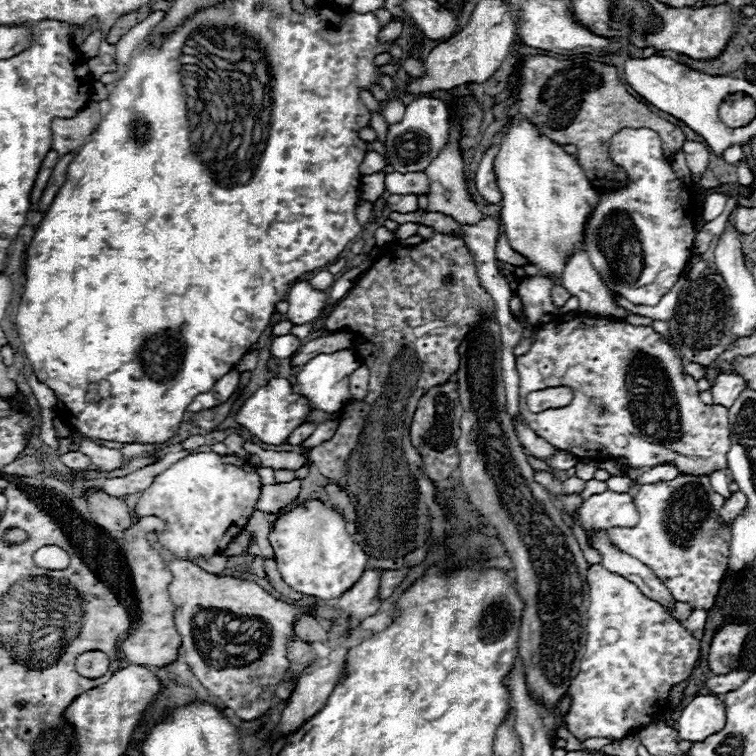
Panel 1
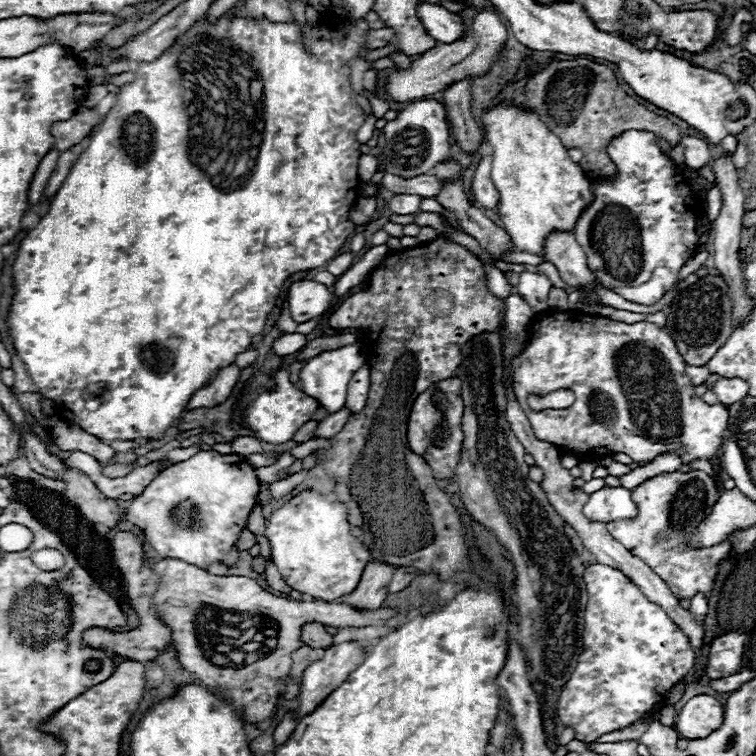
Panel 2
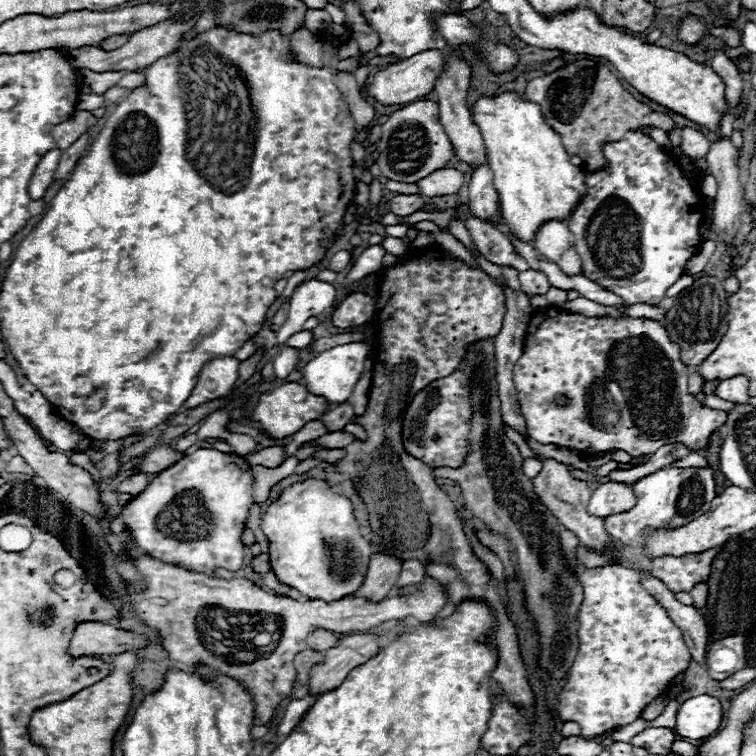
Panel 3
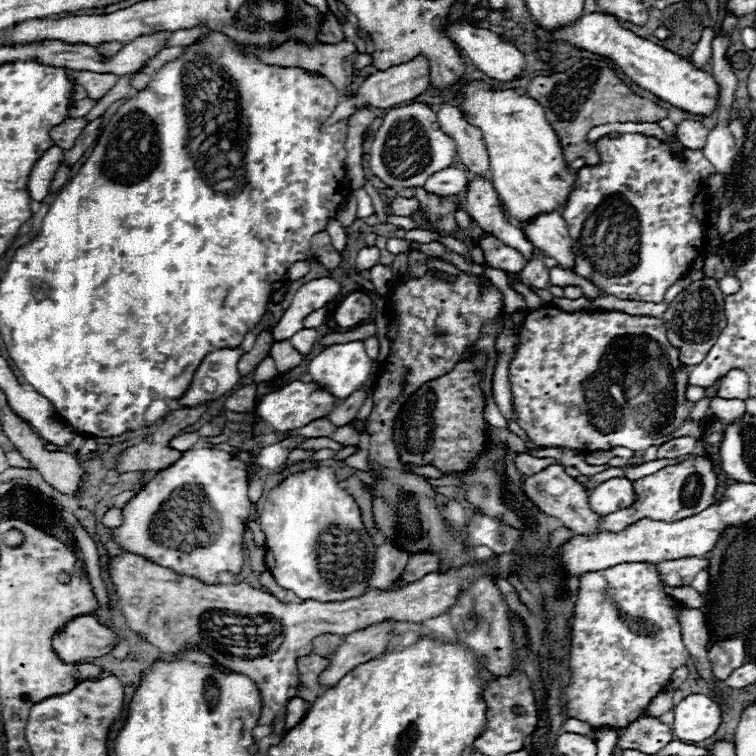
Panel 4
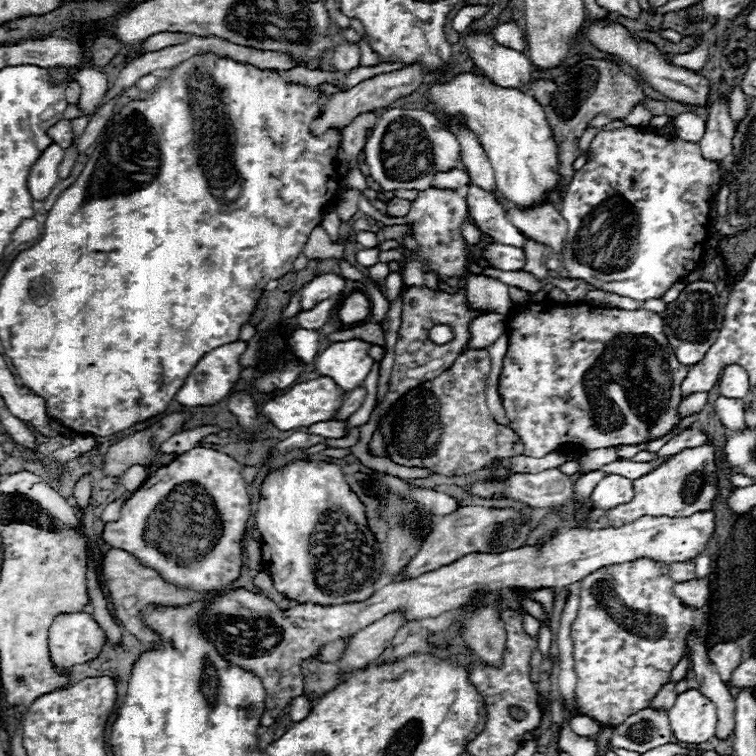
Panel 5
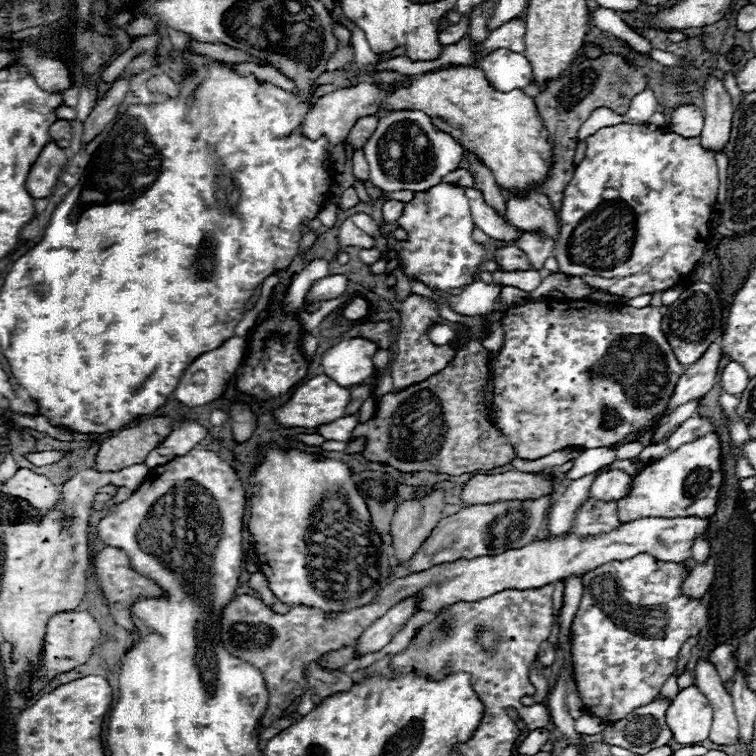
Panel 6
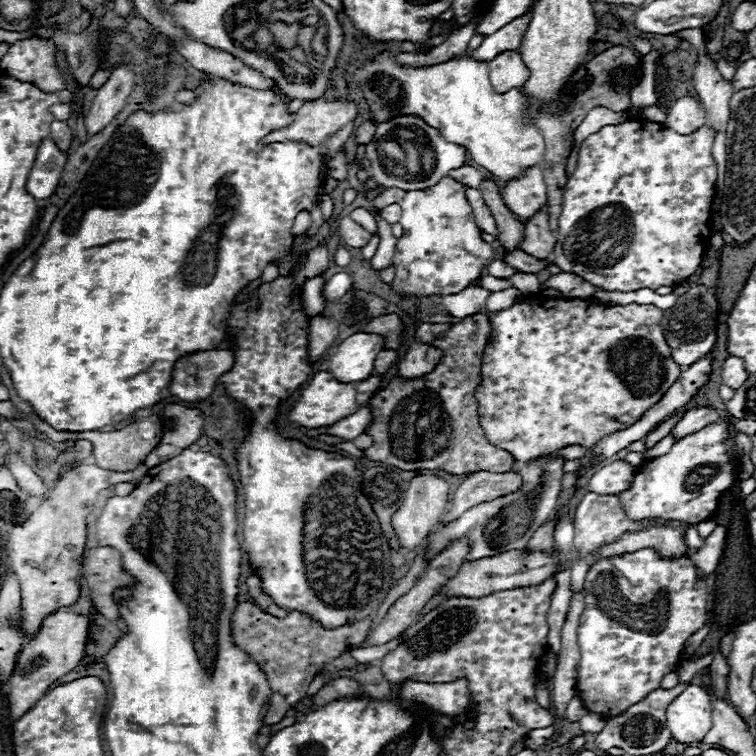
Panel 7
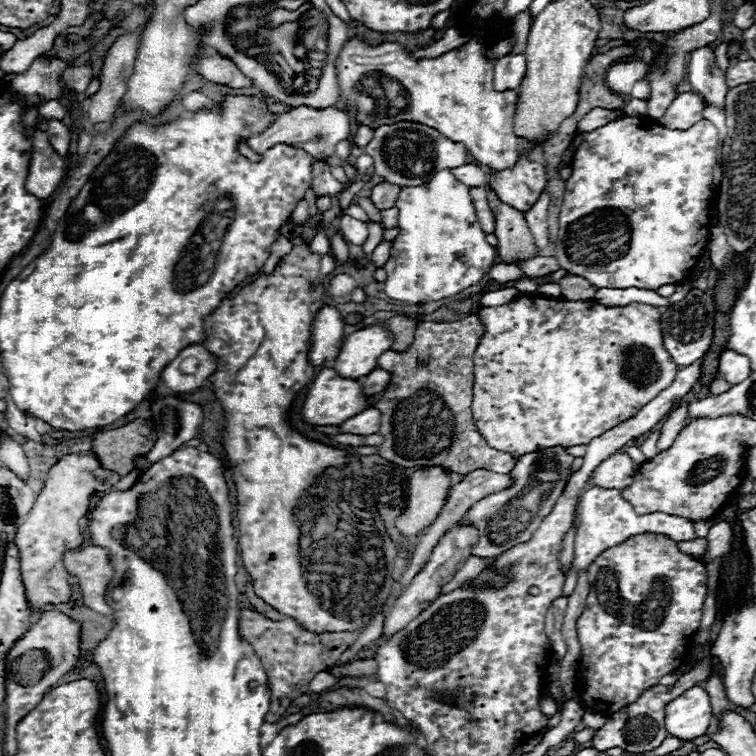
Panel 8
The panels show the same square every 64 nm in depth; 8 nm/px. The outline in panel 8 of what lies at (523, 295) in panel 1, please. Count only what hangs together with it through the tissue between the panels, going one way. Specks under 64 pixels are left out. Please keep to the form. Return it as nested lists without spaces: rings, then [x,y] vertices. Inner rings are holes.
[[[548,186],[542,190],[542,194],[538,196],[538,200],[534,202],[534,206],[530,210],[524,212],[524,218],[528,222],[528,228],[536,240],[538,250],[544,250],[548,246],[548,206],[550,206],[550,192]]]

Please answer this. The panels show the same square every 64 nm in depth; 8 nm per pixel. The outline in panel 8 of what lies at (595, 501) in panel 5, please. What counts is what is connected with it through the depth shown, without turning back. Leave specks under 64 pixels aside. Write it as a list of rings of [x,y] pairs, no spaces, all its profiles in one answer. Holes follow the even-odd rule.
[[[620,448],[618,452],[614,452],[612,456],[608,456],[596,470],[592,476],[592,484],[594,486],[602,486],[602,488],[626,488],[630,482],[626,482],[628,478],[632,478],[636,474],[638,466],[632,462],[632,458],[624,452],[624,448]]]

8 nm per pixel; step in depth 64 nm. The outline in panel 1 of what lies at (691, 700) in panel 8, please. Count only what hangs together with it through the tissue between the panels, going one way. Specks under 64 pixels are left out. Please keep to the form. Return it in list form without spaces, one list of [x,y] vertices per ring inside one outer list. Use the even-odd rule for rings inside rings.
[[[696,696],[692,702],[682,710],[680,718],[674,722],[682,740],[688,742],[702,742],[710,734],[724,728],[726,722],[726,708],[724,702],[716,696]]]

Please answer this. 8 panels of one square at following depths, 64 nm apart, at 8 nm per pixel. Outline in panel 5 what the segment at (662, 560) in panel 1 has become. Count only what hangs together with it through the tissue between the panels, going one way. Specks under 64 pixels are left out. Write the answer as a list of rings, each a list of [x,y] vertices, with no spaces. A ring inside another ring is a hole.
[[[710,442],[694,448],[684,448],[674,454],[668,462],[650,470],[648,474],[634,480],[634,498],[626,504],[610,510],[612,526],[628,524],[640,516],[690,516],[696,512],[708,512],[716,498],[716,450]],[[674,562],[670,564],[670,576],[674,582],[684,582],[694,578],[694,562]]]

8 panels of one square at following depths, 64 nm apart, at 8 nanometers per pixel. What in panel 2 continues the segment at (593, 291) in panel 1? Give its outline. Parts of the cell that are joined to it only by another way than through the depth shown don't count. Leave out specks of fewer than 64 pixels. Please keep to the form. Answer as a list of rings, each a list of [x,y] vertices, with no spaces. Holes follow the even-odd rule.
[[[554,230],[544,242],[544,258],[552,262],[570,288],[580,284],[598,284],[596,276],[586,266],[586,256],[570,232]]]

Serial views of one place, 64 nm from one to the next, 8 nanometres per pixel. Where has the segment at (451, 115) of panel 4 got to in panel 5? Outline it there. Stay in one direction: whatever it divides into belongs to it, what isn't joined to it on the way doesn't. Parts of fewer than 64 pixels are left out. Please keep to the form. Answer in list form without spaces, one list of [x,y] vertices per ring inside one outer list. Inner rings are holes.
[[[452,128],[452,132],[456,134],[456,138],[458,138],[458,142],[460,142],[460,148],[462,148],[462,152],[460,152],[462,164],[464,164],[464,168],[466,168],[468,176],[470,176],[470,182],[476,184],[476,186],[480,186],[480,188],[486,190],[486,192],[492,192],[492,194],[496,196],[496,200],[500,202],[502,196],[500,196],[500,192],[496,190],[496,186],[494,186],[492,166],[490,166],[486,154],[484,154],[482,146],[478,144],[476,136],[474,136],[470,130],[466,130],[466,128],[458,128],[458,130]]]

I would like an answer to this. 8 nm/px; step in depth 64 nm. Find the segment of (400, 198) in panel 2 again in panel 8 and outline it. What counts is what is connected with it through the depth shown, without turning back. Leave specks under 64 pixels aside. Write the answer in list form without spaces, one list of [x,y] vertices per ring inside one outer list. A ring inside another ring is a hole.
[[[396,208],[382,210],[382,212],[380,212],[380,216],[382,216],[382,228],[384,228],[384,230],[396,228],[396,218],[398,218],[398,210],[396,210]]]

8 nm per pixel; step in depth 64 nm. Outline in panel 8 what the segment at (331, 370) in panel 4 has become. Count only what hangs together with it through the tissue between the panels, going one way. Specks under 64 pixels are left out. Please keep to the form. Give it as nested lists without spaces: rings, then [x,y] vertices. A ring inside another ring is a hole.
[[[380,322],[362,328],[344,340],[340,354],[334,360],[334,370],[344,378],[354,380],[366,376],[376,368],[380,354],[390,350],[392,342],[394,334],[386,330]]]

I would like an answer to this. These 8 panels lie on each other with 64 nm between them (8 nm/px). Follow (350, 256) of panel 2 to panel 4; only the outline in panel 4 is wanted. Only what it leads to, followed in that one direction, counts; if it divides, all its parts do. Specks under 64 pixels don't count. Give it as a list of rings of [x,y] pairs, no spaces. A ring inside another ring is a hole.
[[[335,219],[328,224],[326,231],[331,238],[331,243],[334,248],[341,255],[344,255],[346,239],[348,237],[348,233],[345,231],[345,228],[340,224],[340,222],[338,222],[338,220]]]

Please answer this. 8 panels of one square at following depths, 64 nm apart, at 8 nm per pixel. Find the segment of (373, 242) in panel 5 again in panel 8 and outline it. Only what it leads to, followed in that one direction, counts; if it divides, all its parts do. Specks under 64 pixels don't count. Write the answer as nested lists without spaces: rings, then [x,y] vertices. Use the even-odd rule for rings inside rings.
[[[344,214],[340,218],[340,234],[344,236],[346,242],[362,246],[366,242],[366,238],[368,238],[368,228],[366,228],[364,222],[360,222],[360,220]]]

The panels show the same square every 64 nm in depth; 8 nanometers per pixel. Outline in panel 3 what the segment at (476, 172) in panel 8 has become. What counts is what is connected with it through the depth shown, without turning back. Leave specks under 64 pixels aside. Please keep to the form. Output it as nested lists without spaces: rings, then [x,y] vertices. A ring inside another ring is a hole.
[[[442,168],[442,170],[426,176],[426,180],[420,180],[418,188],[428,198],[448,196],[448,194],[458,194],[462,188],[462,182],[464,182],[462,172],[458,172],[456,168]]]

